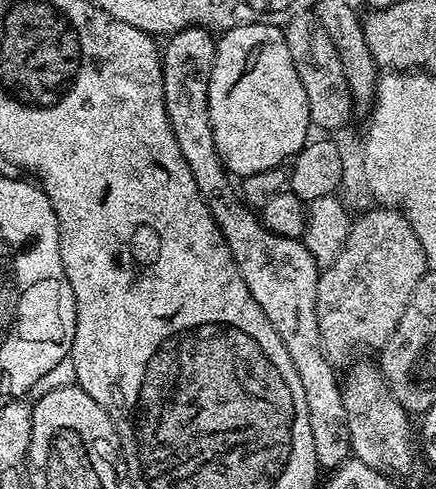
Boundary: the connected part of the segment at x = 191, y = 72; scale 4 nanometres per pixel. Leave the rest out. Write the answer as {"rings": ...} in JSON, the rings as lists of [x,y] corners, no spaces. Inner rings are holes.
{"rings":[[[191,26],[187,30],[170,35],[166,42],[161,50],[165,112],[169,116],[177,148],[181,148],[181,156],[185,156],[185,164],[189,164],[189,172],[193,172],[193,180],[197,180],[197,188],[216,224],[219,225],[223,239],[231,250],[231,259],[237,264],[249,292],[253,292],[253,300],[261,304],[261,312],[265,312],[269,324],[273,324],[277,336],[281,336],[289,352],[289,360],[293,360],[293,368],[297,368],[297,376],[301,376],[301,388],[305,388],[305,405],[309,407],[309,428],[313,431],[313,448],[317,448],[319,465],[327,472],[336,470],[342,462],[352,457],[352,453],[349,444],[349,420],[345,420],[341,378],[340,375],[335,375],[338,374],[336,367],[332,366],[325,356],[321,328],[317,328],[317,284],[321,273],[320,263],[316,262],[315,257],[309,252],[306,241],[274,234],[270,228],[263,225],[260,215],[237,193],[232,175],[228,174],[223,161],[219,159],[209,120],[209,80],[215,63],[216,35],[210,30]]]}

